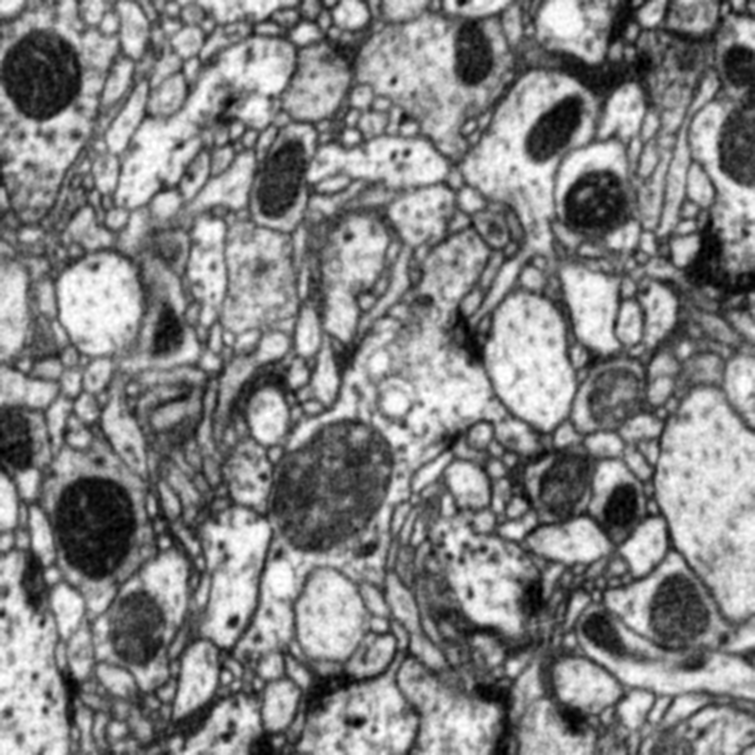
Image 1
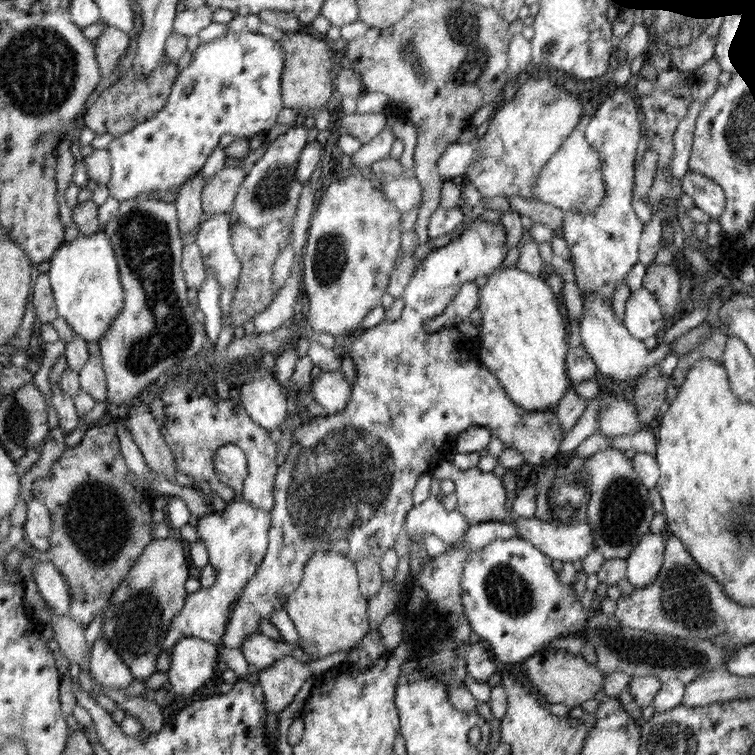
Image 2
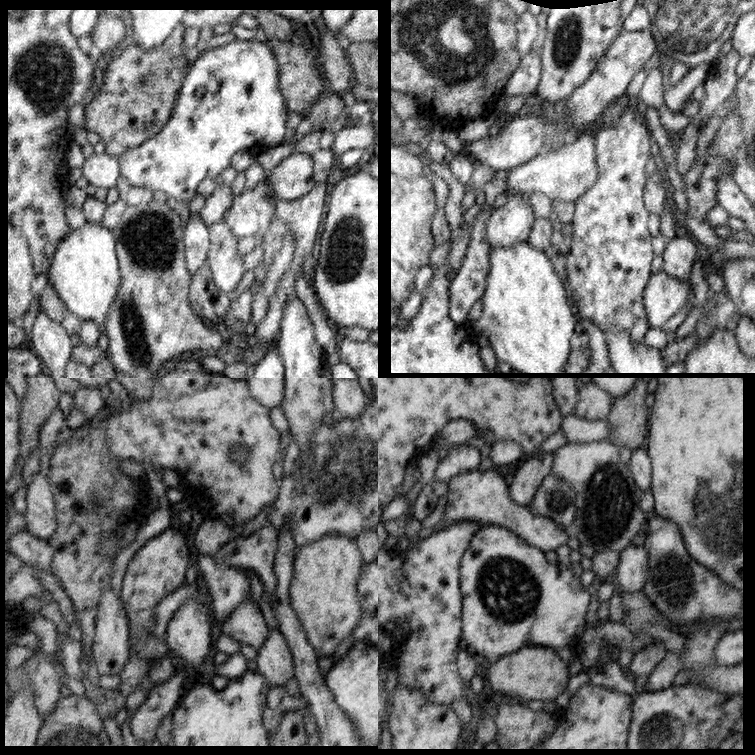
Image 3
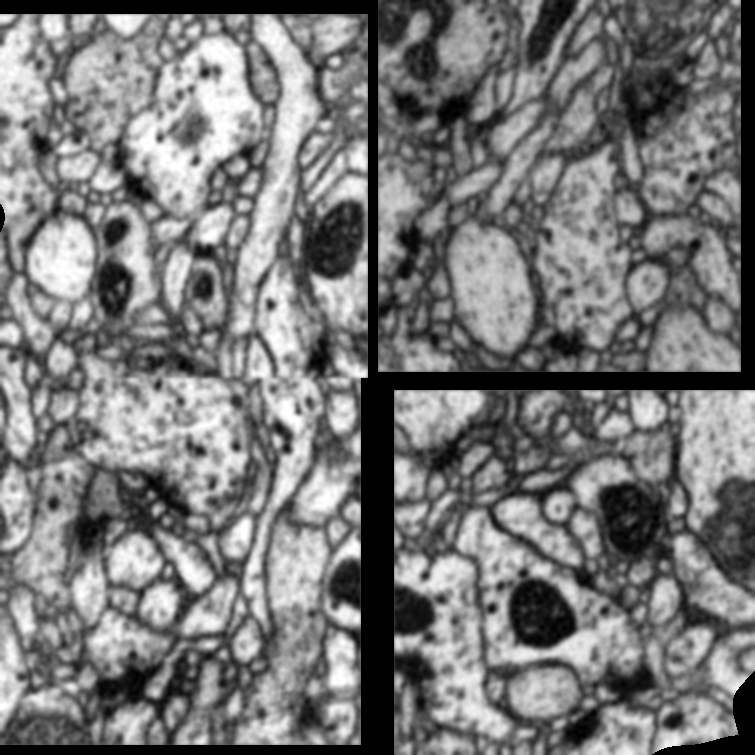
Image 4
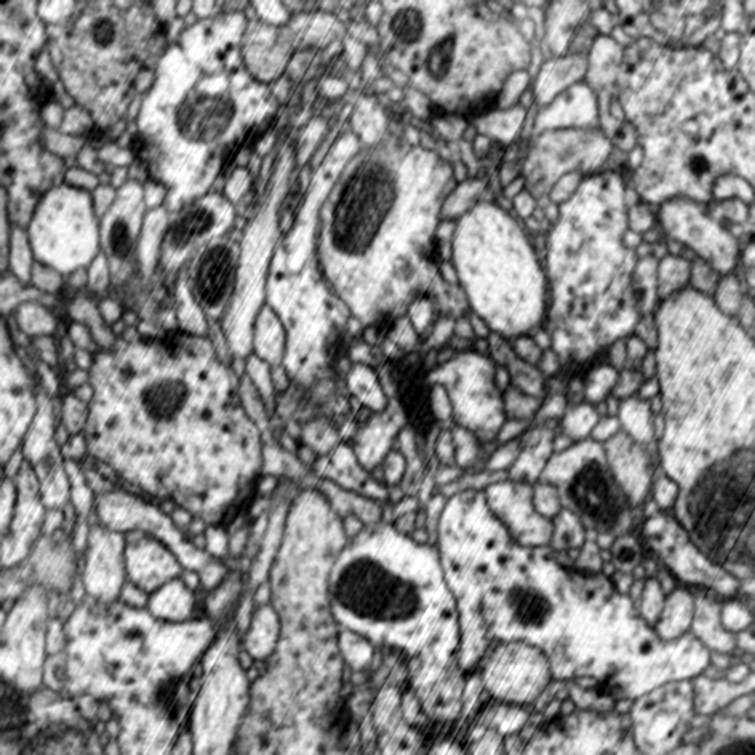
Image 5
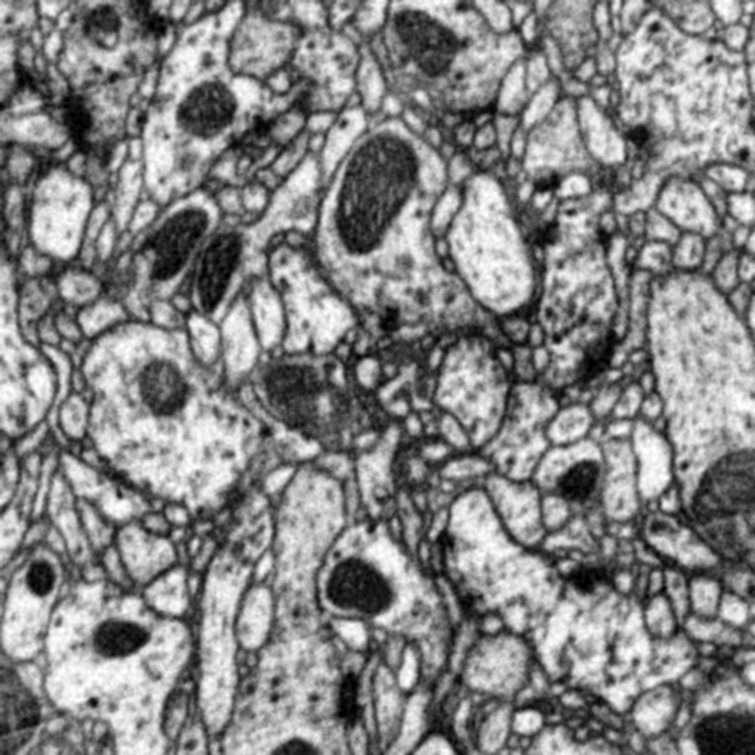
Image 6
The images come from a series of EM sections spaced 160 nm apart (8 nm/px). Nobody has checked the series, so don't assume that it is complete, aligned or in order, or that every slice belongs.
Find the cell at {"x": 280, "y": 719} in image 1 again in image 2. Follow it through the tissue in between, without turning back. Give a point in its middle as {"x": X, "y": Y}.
{"x": 282, "y": 682}

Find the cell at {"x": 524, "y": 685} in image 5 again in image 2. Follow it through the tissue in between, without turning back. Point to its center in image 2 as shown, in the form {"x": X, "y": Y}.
{"x": 563, "y": 679}

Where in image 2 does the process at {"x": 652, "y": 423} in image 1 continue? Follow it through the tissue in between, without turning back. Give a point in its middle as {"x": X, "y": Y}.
{"x": 618, "y": 416}

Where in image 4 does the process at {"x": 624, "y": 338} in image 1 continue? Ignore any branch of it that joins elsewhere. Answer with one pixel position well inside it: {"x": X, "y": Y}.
{"x": 647, "y": 283}

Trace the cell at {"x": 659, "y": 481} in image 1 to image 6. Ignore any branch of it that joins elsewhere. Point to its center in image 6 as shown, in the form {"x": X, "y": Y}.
{"x": 733, "y": 473}

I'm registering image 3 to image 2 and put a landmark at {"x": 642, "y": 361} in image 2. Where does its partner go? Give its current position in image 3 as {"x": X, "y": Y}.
{"x": 655, "y": 356}

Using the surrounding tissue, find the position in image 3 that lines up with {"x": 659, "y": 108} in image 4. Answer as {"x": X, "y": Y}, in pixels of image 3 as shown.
{"x": 687, "y": 109}

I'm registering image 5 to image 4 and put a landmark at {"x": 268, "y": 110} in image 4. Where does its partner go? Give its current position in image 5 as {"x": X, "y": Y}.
{"x": 278, "y": 96}

